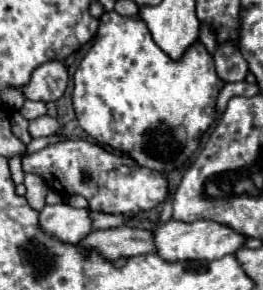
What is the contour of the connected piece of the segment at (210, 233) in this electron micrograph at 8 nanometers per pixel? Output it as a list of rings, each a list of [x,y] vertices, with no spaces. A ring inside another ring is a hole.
[[[167,221],[165,225],[155,227],[155,245],[157,253],[167,261],[183,261],[183,259],[199,259],[199,261],[213,261],[223,255],[235,253],[247,241],[241,233],[235,233],[231,227],[217,223],[217,221],[193,221],[191,225],[181,221]]]

